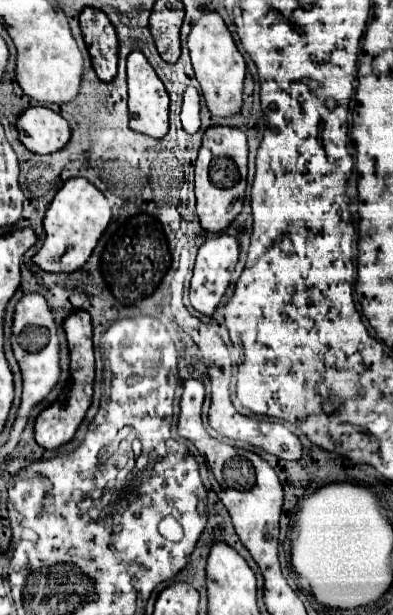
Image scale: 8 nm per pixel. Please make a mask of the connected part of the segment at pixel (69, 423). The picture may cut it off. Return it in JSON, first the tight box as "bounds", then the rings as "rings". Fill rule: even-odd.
{"bounds":[34,309,94,449],"rings":[[[84,309],[72,311],[64,319],[64,331],[66,331],[66,341],[70,349],[70,391],[66,397],[54,401],[50,407],[46,407],[38,417],[34,425],[34,437],[36,443],[44,449],[56,449],[64,443],[68,443],[78,425],[82,423],[90,403],[92,403],[92,385],[94,385],[94,349],[92,349],[92,323],[90,315]]]}

